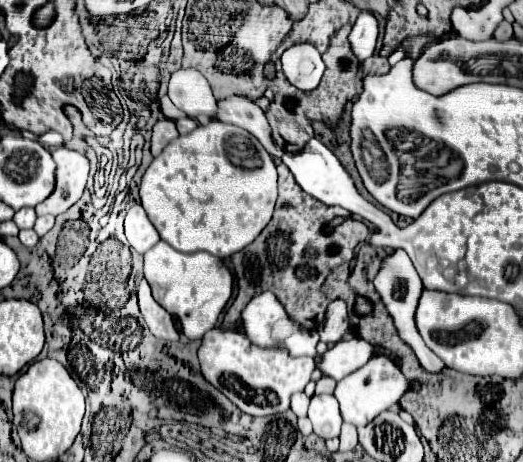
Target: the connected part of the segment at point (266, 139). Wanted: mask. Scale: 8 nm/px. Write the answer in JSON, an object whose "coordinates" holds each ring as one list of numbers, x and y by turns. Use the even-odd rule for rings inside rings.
{"coordinates":[[230,97,230,99,224,99,218,105,216,119,218,121,226,121,226,123,234,123,234,125,244,127,246,131,250,131,264,145,264,149,272,157,280,157,282,155,282,149,272,139,270,125,266,121,264,111,254,101,250,101,246,97]]}

